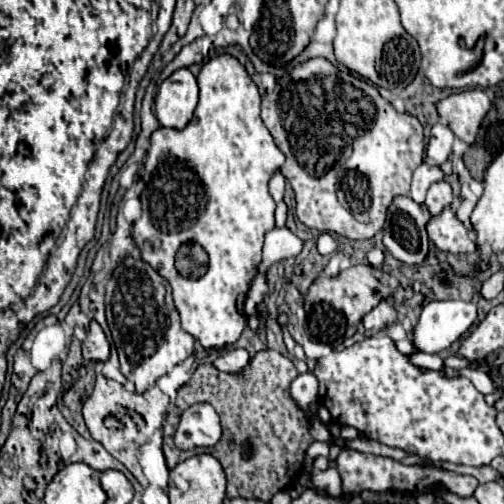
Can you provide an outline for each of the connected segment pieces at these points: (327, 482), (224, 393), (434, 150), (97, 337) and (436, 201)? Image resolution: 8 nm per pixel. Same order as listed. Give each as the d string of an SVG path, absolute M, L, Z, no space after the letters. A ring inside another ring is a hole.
M333 464L327 470L313 472L311 482L313 482L313 486L317 490L327 492L329 496L341 496L341 478L339 478L339 472L337 472L337 468Z
M273 350L257 352L249 362L249 368L245 368L245 376L229 376L227 372L217 372L213 364L201 364L193 372L191 380L177 392L177 400L169 408L163 426L163 452L167 466L175 468L179 462L187 460L187 452L181 452L173 444L181 414L195 402L209 402L221 418L223 436L205 452L221 462L227 476L227 496L269 502L277 492L289 488L303 468L301 462L307 446L313 442L313 436L309 434L311 418L303 408L299 408L289 392L295 376L297 370L293 362ZM245 440L253 442L253 454L249 460L241 458Z
M437 122L431 130L431 138L429 138L429 146L427 146L427 156L425 162L427 164L437 164L441 166L449 154L451 154L451 146L455 142L455 134L447 124Z
M91 320L89 330L87 330L87 338L83 342L83 358L101 360L101 362L105 362L109 358L109 342L105 338L103 328L95 320Z
M441 180L441 182L435 182L435 184L429 188L425 204L427 204L429 212L435 216L435 214L439 214L445 206L449 206L451 200L453 200L453 190L451 190L449 182Z

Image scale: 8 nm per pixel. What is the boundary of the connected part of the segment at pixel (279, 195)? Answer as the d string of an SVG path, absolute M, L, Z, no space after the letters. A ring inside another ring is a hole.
M275 172L271 182L269 182L269 192L273 196L275 202L281 202L283 200L283 192L285 192L285 178L281 172Z

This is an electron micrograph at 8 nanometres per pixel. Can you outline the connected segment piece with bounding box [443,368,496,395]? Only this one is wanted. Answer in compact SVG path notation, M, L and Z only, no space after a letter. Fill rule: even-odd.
M444 368L443 372L449 376L454 377L457 375L462 375L467 377L473 385L481 392L483 395L490 394L495 391L495 385L492 379L483 371L479 369L452 369L452 368Z

